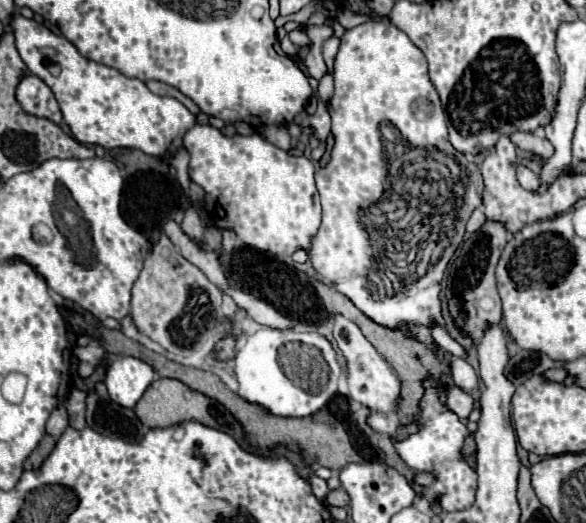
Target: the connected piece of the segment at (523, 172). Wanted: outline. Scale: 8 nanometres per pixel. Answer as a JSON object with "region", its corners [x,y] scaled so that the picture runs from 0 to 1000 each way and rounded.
{"region":[[[884,317],[881,321],[881,337],[884,337],[884,348],[887,348],[891,359],[898,359],[898,363],[918,359],[918,333],[901,325],[898,317]]]}

